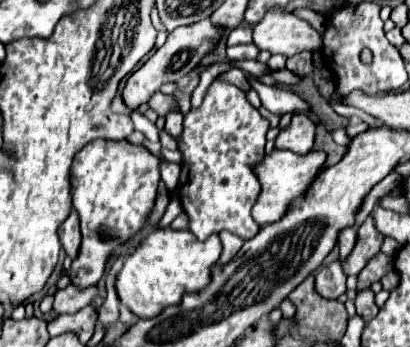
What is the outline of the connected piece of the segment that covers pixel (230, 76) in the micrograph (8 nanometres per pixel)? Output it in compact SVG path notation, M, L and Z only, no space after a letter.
M230 68L228 72L224 72L224 74L220 74L218 76L218 80L222 80L222 82L228 82L228 84L234 84L234 86L238 86L240 90L250 90L250 84L248 84L248 80L246 80L246 76L244 76L244 72L242 70L238 70L238 68Z

